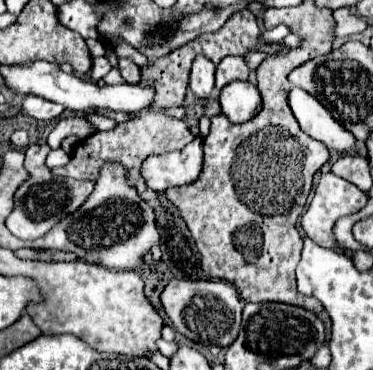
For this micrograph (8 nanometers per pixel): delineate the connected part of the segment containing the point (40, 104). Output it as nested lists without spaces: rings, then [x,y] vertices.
[[[33,94],[27,96],[25,102],[23,102],[23,112],[29,114],[29,116],[33,116],[35,120],[43,120],[43,122],[61,116],[63,110],[65,110],[65,108],[63,108],[61,104],[49,102],[49,100],[39,98],[39,96],[33,96]]]

